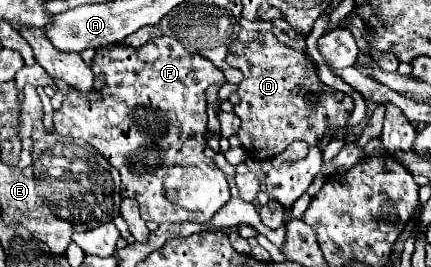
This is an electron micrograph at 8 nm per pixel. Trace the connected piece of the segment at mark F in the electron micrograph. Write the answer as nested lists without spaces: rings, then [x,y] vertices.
[[[158,37],[158,39],[152,39],[150,43],[142,45],[140,49],[132,49],[124,43],[116,43],[116,45],[108,45],[108,47],[100,47],[96,49],[96,55],[92,59],[92,73],[96,77],[104,77],[106,83],[104,87],[100,89],[100,99],[86,99],[84,93],[80,93],[76,87],[70,87],[68,95],[64,97],[64,103],[60,107],[60,111],[54,111],[54,125],[56,125],[56,133],[58,135],[64,135],[64,137],[74,137],[74,139],[82,139],[86,143],[90,143],[98,153],[102,153],[102,157],[120,171],[122,175],[122,195],[128,195],[132,199],[138,201],[140,205],[140,213],[142,213],[142,219],[144,221],[156,221],[156,223],[182,223],[182,221],[208,221],[228,199],[230,199],[230,185],[226,181],[226,175],[214,165],[212,159],[204,157],[204,147],[206,147],[206,121],[208,121],[208,115],[206,115],[206,105],[208,105],[208,99],[206,99],[206,89],[210,85],[224,85],[226,83],[226,77],[222,73],[220,67],[216,67],[214,63],[210,63],[208,59],[204,59],[202,55],[198,53],[190,53],[188,49],[184,49],[182,43],[178,43],[174,37]]]

